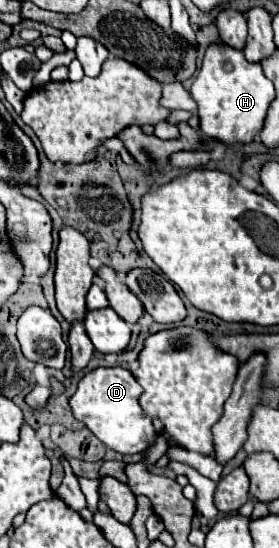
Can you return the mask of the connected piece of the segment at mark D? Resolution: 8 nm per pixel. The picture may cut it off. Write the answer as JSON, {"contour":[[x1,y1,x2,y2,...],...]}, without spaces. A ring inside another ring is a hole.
{"contour":[[96,368,88,372,80,382,78,390,70,398,70,408,76,420,80,420,102,444,120,454,140,454,144,452,156,438,152,420,142,414,138,404,142,388,134,380,134,376,122,368]]}

